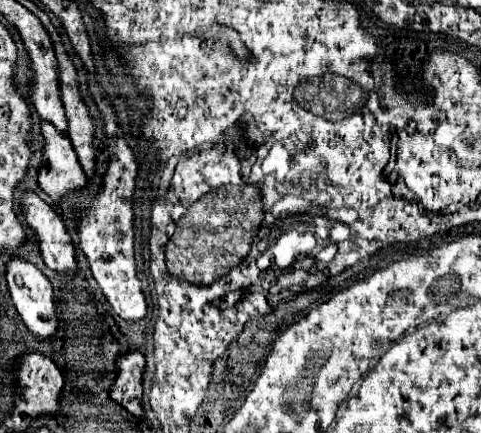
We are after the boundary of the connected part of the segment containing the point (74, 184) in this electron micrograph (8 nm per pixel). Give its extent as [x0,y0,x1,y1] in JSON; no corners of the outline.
[38,122,88,206]

